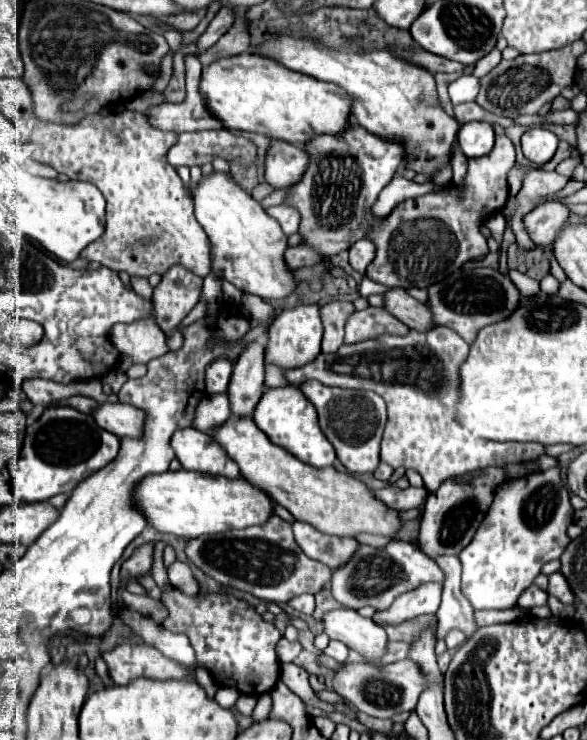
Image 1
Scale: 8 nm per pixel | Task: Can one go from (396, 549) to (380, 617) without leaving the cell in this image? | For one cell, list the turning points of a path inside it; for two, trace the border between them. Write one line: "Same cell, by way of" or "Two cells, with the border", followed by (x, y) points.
Two cells, with the border (377, 611), (387, 611), (387, 608), (390, 608), (391, 604), (401, 594), (410, 592), (421, 584), (426, 584), (427, 582), (443, 583)

